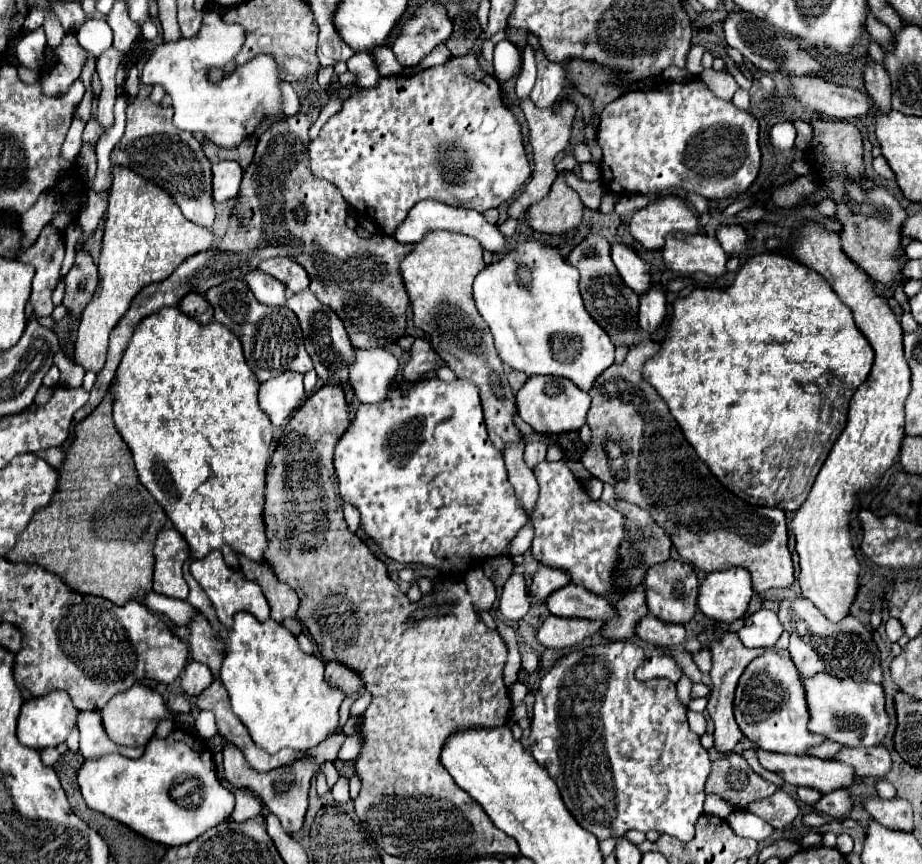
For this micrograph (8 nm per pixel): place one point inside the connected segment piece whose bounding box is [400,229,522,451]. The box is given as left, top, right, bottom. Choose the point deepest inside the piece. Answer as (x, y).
(438, 273)

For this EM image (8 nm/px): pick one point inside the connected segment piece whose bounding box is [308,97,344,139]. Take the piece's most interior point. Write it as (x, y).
(333, 105)

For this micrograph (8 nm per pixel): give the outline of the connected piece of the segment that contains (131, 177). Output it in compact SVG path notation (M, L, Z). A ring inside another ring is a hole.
M114 167L112 175L114 183L98 263L100 283L92 301L82 311L76 337L76 363L94 373L104 367L108 335L128 311L134 295L148 283L164 281L190 255L210 249L214 239L210 229L186 221L176 201L154 183L128 171L128 167Z

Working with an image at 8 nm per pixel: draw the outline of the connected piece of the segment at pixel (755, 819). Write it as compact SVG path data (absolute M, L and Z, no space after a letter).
M732 813L728 819L728 825L736 831L736 835L740 837L750 837L750 839L756 839L756 841L764 841L772 835L774 827L768 825L764 819L760 819L758 815L752 815L752 813Z

